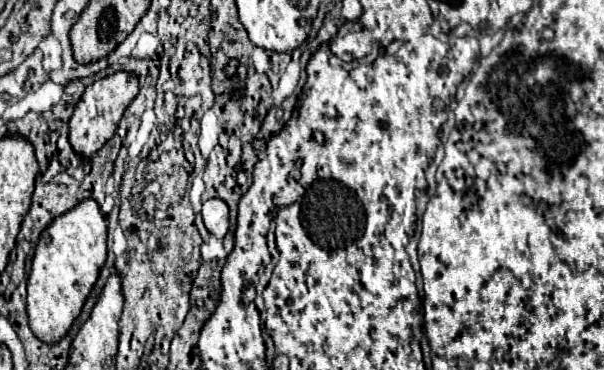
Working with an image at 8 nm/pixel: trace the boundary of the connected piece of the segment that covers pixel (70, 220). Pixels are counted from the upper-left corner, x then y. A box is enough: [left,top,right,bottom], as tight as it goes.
[28,199,106,341]

